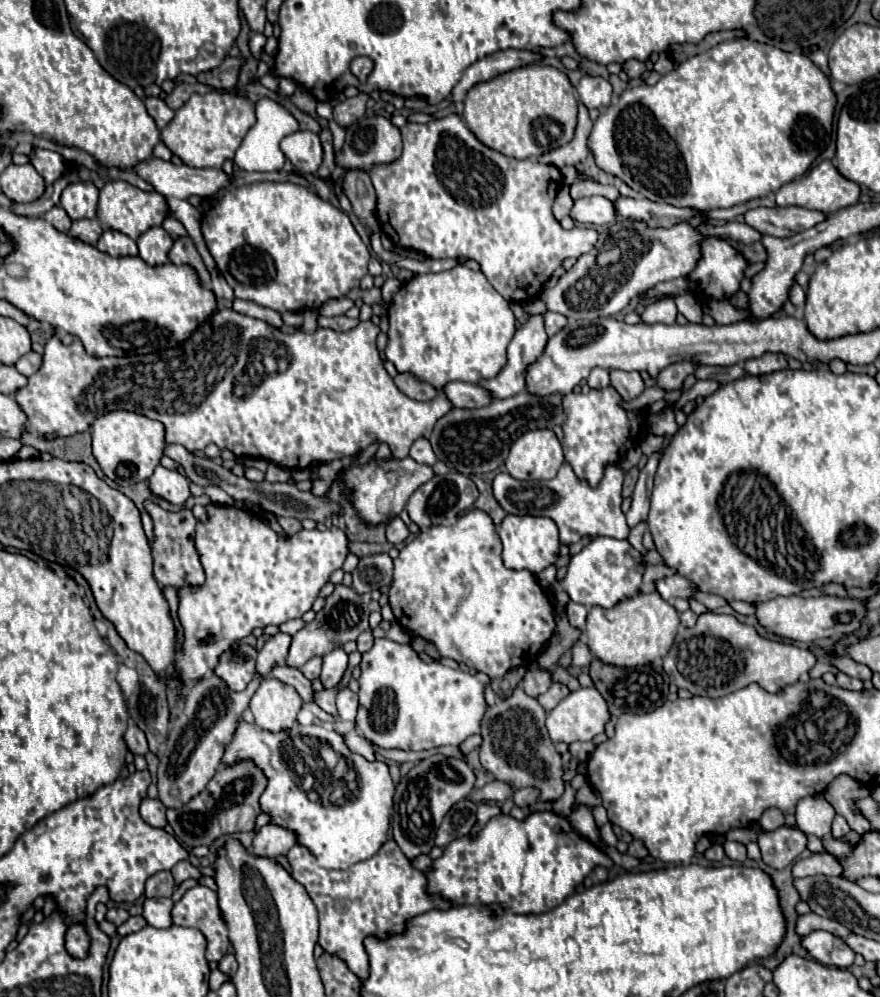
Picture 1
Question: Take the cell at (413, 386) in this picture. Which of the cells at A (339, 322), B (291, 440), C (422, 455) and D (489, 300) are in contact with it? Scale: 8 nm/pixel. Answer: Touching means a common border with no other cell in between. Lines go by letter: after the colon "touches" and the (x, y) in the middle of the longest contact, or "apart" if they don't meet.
A: apart
B: touches (412, 397)
C: apart
D: touches (420, 379)

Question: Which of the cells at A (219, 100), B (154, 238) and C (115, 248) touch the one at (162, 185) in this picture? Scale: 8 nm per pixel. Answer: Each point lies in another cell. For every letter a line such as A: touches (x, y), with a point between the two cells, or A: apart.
A: touches (200, 167)
B: apart
C: apart

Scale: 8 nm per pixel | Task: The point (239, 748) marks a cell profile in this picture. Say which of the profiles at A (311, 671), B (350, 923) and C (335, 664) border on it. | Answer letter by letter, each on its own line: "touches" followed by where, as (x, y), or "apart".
A: apart
B: touches (337, 868)
C: apart

